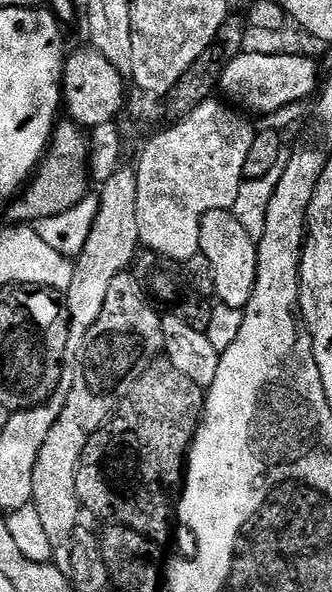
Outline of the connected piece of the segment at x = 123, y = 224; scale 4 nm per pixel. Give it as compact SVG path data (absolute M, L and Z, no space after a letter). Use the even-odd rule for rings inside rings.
M118 170L110 180L100 185L99 210L91 226L90 237L80 256L75 260L74 278L67 293L67 311L69 314L69 347L80 349L87 330L99 319L107 290L115 276L126 271L136 261L141 239L139 238L139 221L135 218L135 201L137 197L136 171Z

